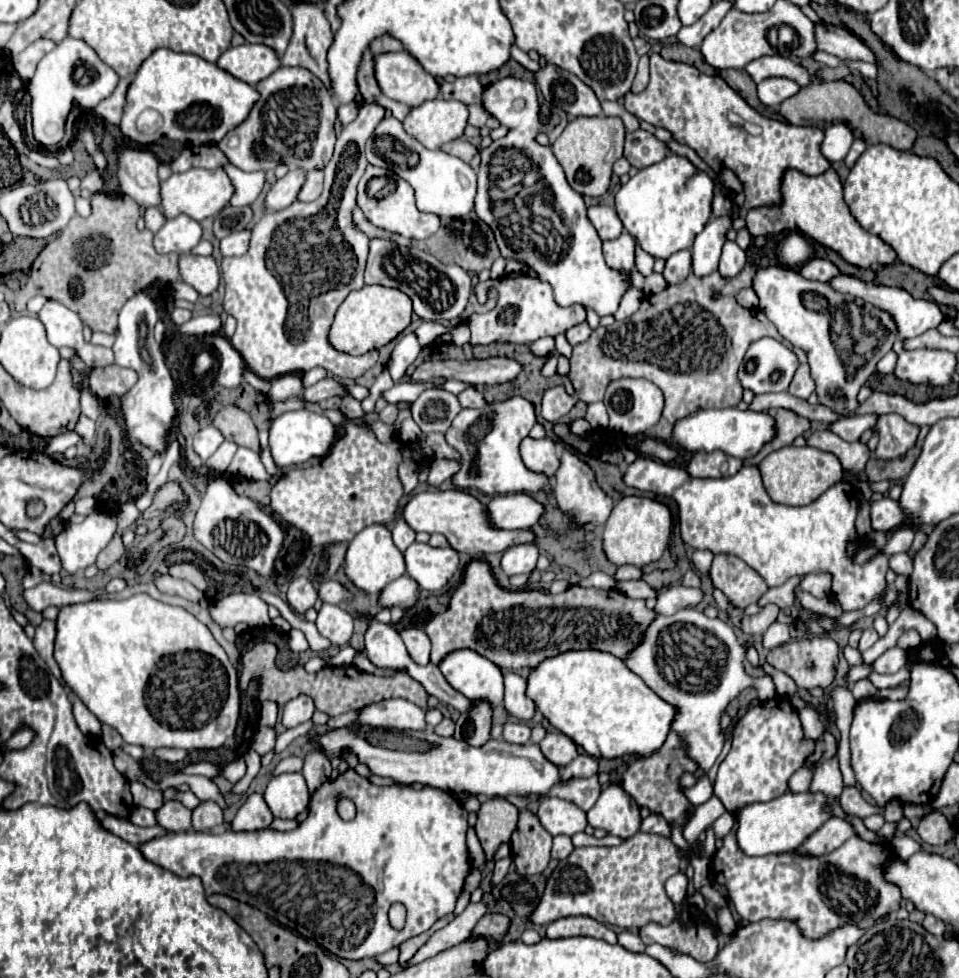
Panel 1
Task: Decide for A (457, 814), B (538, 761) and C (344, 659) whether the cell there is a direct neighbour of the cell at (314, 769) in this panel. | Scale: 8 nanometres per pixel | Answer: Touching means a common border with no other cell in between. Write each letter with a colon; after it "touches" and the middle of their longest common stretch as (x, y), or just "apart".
A: touches (322, 783)
B: touches (323, 752)
C: apart

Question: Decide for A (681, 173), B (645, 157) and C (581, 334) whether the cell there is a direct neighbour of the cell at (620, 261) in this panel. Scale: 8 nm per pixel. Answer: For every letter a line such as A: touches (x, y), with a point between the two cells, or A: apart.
A: touches (632, 236)
B: apart
C: apart

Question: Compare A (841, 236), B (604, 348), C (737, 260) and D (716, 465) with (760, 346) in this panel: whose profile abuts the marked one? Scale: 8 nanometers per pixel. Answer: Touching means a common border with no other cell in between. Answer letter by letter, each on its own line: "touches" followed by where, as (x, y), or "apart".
A: apart
B: touches (749, 347)
C: apart
D: apart

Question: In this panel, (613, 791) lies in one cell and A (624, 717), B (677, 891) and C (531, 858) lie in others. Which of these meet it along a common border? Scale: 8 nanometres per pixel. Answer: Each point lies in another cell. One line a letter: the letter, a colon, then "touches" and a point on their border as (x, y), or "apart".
A: apart
B: apart
C: apart

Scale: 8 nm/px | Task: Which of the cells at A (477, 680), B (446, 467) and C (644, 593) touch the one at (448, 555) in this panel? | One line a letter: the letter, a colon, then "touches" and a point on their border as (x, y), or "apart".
A: apart
B: apart
C: apart

